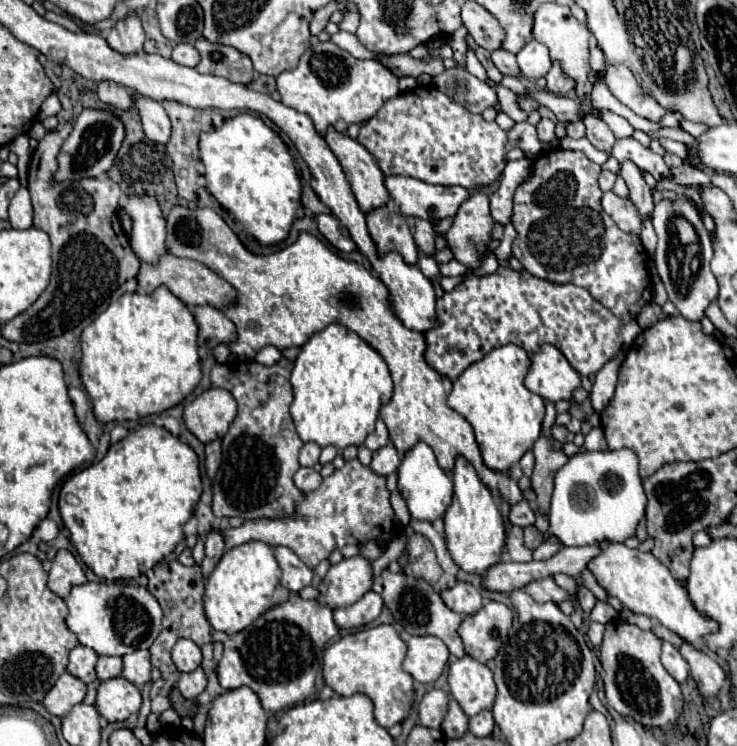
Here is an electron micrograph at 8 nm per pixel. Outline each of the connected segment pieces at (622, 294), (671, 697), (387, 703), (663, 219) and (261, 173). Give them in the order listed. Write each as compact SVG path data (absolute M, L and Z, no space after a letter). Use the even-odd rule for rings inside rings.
M552 149L538 157L532 175L514 195L512 223L518 237L512 243L512 255L530 275L584 287L622 323L630 323L652 301L648 253L640 235L618 229L604 213L598 175L600 165L592 163L582 151Z
M622 619L610 621L600 645L600 663L606 671L604 691L608 703L624 717L634 717L646 727L672 727L682 713L684 701L678 681L660 663L660 639Z
M378 625L364 629L352 635L342 637L332 643L324 653L324 679L338 695L364 693L374 703L376 721L390 729L396 723L402 723L410 713L414 703L414 679L410 673L402 671L402 661L406 657L406 643L400 639L398 631L392 625Z
M676 197L674 201L670 201L670 199L656 201L654 203L654 213L652 213L652 223L654 223L656 235L658 235L656 269L658 269L658 275L660 275L662 283L666 285L668 299L676 305L676 309L680 311L680 315L684 319L700 321L704 317L706 307L718 297L718 283L716 283L716 277L710 271L710 259L712 259L710 233L706 231L698 209L684 197ZM674 217L684 217L694 225L694 229L698 233L698 253L696 253L696 257L686 255L686 249L680 243L680 233L678 233L676 225L672 223Z
M240 113L220 129L200 135L200 159L206 167L206 187L216 201L242 223L248 237L260 245L284 241L300 207L300 177L282 139L260 119Z

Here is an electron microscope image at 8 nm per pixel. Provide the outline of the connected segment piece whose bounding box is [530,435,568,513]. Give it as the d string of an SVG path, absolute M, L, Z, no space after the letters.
M540 435L540 439L534 445L534 455L536 455L536 467L532 473L532 487L538 495L538 511L548 513L550 509L550 497L554 491L554 475L558 467L566 463L566 453L562 451L562 443L558 443L552 437Z

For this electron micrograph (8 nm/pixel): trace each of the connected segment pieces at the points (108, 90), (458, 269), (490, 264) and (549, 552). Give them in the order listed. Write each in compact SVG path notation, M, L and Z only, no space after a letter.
M102 81L98 83L98 97L108 103L114 105L118 109L128 109L132 105L132 95L126 87L114 83L114 81Z
M450 261L450 263L440 265L440 271L442 271L442 275L446 275L446 277L456 277L456 275L464 275L469 269L466 265L458 263L458 261Z
M491 252L483 261L481 266L474 270L474 273L477 276L485 276L494 273L500 266L498 259L494 255L494 252Z
M544 541L536 551L534 551L534 559L542 561L542 559L550 559L554 553L558 553L564 545L560 541Z

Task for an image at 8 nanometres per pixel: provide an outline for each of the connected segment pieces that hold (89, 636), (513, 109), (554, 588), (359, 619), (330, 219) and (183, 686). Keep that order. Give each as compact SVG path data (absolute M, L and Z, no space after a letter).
M82 583L78 587L72 587L68 599L68 617L66 625L72 633L76 633L78 641L90 649L94 649L98 655L126 655L136 649L148 649L158 633L162 631L162 609L154 595L146 587L138 585L122 585L122 583Z
M498 85L498 87L496 87L496 93L498 93L498 97L500 97L500 107L502 107L504 113L524 113L524 111L518 107L516 95L514 95L510 89Z
M552 577L530 581L530 583L524 587L524 591L526 591L528 595L532 595L532 599L538 601L538 603L546 603L546 601L560 603L560 601L564 601L564 599L570 597L564 589L560 589L560 587L554 583Z
M368 591L360 601L348 607L334 609L334 621L340 629L356 629L374 621L384 607L384 601L378 593Z
M318 215L318 229L320 233L340 251L354 251L356 243L350 239L348 231L340 225L338 219L334 219L334 215Z
M198 667L196 671L190 673L182 673L178 679L178 689L184 695L184 699L196 699L204 689L206 689L206 673L202 667Z

